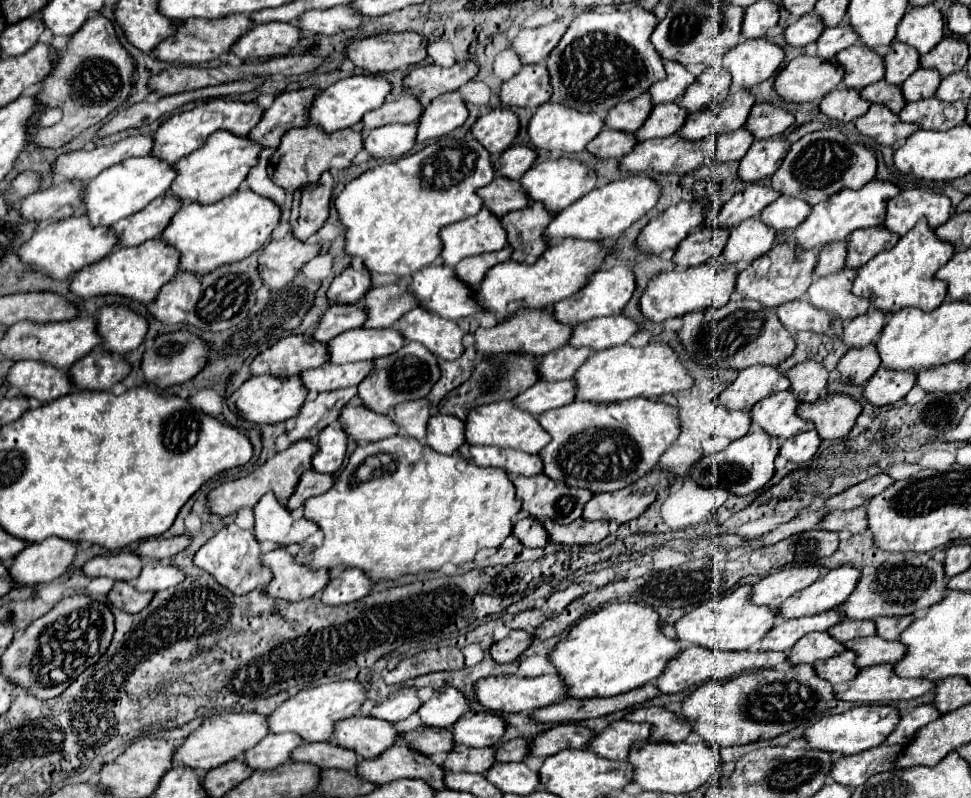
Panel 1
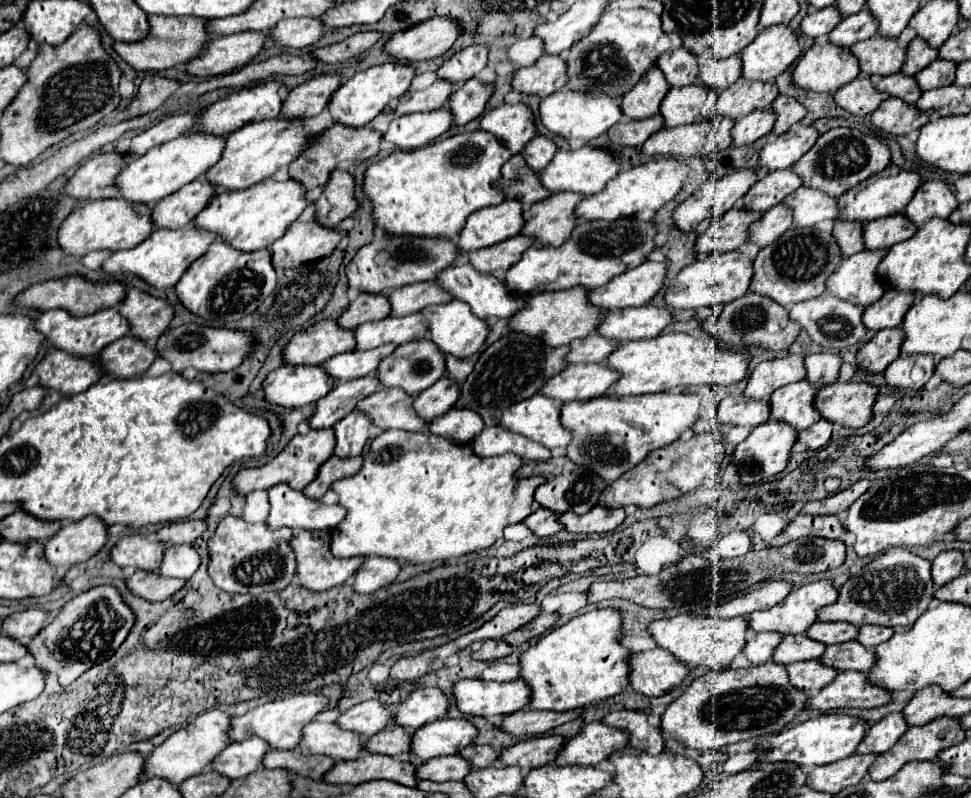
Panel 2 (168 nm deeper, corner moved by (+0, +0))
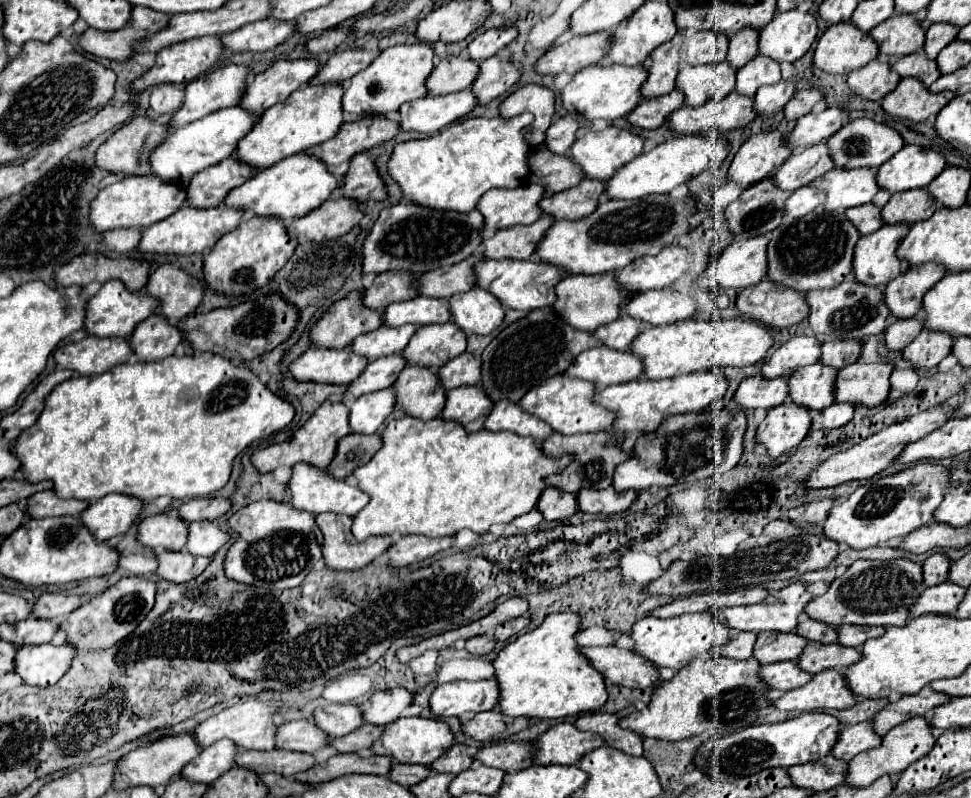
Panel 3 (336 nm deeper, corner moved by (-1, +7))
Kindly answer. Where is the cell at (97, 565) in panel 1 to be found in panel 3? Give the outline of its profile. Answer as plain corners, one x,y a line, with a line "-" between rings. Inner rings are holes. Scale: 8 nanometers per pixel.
153,515
141,519
137,527
137,541
153,551
181,551
185,547
187,525
179,517

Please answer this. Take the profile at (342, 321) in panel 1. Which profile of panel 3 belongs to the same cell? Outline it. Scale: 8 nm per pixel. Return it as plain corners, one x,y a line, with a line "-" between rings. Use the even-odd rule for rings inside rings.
381,273
381,275
377,275
375,283
363,295
363,305
367,309
381,311
391,303
417,297
417,293
411,287
413,279
415,279
415,275
409,277
409,273

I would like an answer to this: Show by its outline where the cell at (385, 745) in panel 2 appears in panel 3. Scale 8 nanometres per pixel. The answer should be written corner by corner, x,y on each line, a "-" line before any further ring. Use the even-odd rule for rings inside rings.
365,723
361,729
345,735
345,737
335,737
329,743
329,747
333,747
339,753
363,753
373,747
373,743
383,735
383,731
385,729
381,725

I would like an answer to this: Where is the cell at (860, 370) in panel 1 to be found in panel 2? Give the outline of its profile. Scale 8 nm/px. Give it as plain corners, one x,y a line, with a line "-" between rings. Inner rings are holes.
884,328
874,334
874,338
860,346
858,364
868,372
884,372
884,368
900,356
900,340
904,340
904,332
900,328

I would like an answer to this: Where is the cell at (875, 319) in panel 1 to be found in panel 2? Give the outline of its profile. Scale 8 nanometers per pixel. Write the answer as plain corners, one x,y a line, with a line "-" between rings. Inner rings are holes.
888,288
876,304
866,308
862,316
866,328
878,332
882,328
900,326
900,320
904,320
904,312
908,312
914,300
916,296
912,296
912,292
896,292
894,288

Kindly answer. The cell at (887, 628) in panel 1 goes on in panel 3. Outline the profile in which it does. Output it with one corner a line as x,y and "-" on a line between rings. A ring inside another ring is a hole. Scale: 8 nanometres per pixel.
841,625
839,627
839,643
847,647
861,647
871,637
881,637
885,627
869,627
869,625

